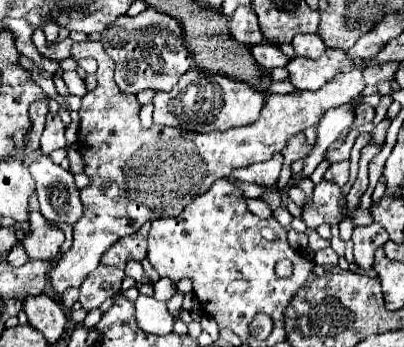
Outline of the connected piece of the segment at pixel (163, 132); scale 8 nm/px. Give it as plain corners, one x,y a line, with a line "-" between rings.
76,42
72,46
72,58
96,58
98,86
82,98
80,108
78,148
86,162
86,174
92,176
92,184
80,190
84,218
74,224
72,248
50,270
50,284
58,294
70,286
80,286
116,240
134,234
144,222
158,216
178,216
192,198
208,192
216,180
230,176
234,168
270,160
272,154
286,148
292,136
318,124
326,110
350,102
364,90
362,70
354,68
354,72
338,76
338,80
330,80
330,84
314,92
296,90
290,94
270,94
254,124
208,134
160,124
152,124
152,128
146,130
140,124
136,96
116,86
114,60
100,42

